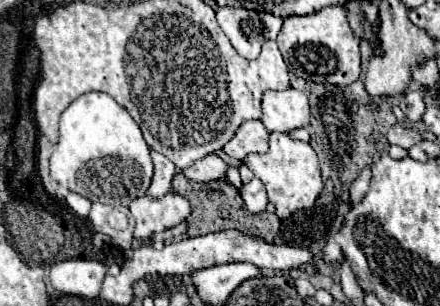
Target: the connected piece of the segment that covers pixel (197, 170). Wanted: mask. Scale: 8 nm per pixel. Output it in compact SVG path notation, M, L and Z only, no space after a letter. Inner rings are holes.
M207 155L203 159L199 159L197 163L193 163L191 167L187 167L183 171L185 177L189 177L191 181L201 181L201 183L211 183L211 181L219 181L225 179L229 165L219 157L219 155Z

